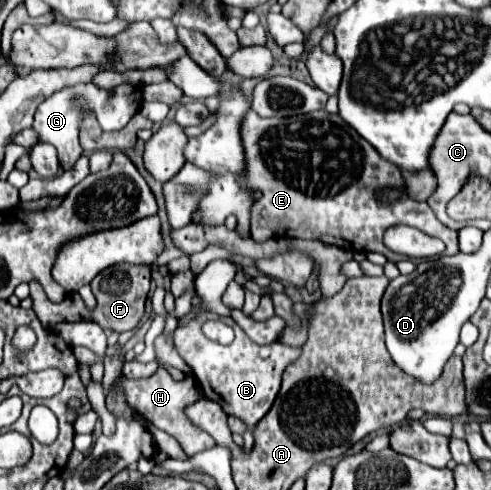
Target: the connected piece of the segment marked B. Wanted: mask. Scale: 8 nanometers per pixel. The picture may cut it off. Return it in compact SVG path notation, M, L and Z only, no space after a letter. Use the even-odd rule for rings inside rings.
M205 313L201 317L193 319L189 325L179 327L175 331L175 345L177 345L179 355L193 369L193 373L195 373L195 377L203 389L203 395L207 399L217 401L225 413L239 417L251 429L271 409L271 405L279 393L281 375L283 375L285 367L289 363L293 363L301 353L301 349L281 345L279 341L275 341L269 347L259 347L257 343L253 343L245 335L245 331L231 317L217 317L213 313ZM209 319L219 319L219 321L227 323L229 327L233 327L235 329L235 341L225 347L225 345L219 345L219 343L207 339L203 335L201 327Z

